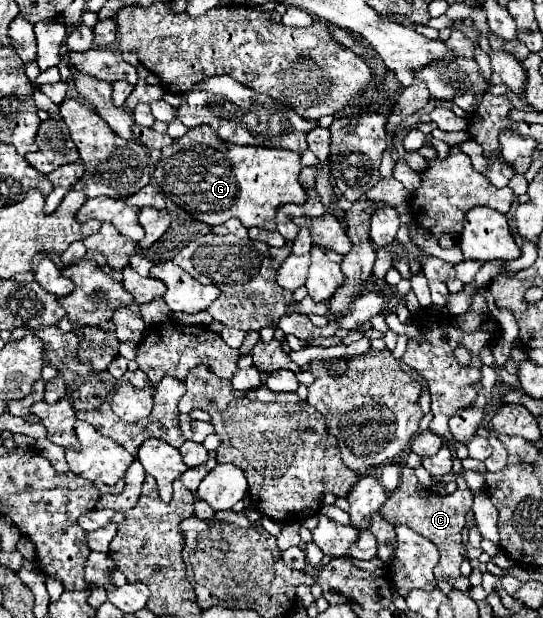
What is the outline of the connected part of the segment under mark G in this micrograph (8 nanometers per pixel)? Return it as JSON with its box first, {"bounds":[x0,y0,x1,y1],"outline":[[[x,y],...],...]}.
{"bounds":[154,126,306,230],"outline":[[[196,126],[196,128],[190,128],[182,138],[174,140],[170,146],[162,148],[162,156],[154,168],[154,180],[194,220],[200,220],[208,226],[224,224],[230,218],[238,218],[246,228],[258,226],[264,230],[276,230],[274,216],[278,206],[288,202],[300,206],[306,202],[306,190],[298,184],[300,170],[302,170],[302,164],[300,164],[298,152],[228,144],[228,142],[222,142],[210,126]]]}

